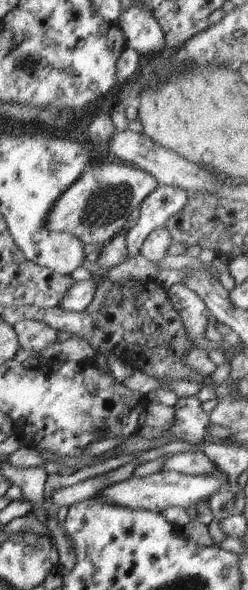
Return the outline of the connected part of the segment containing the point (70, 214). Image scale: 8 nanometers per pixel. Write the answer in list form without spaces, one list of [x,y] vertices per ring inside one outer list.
[[[114,161],[112,163],[93,163],[87,165],[80,177],[55,201],[46,220],[49,232],[66,232],[77,237],[84,245],[96,243],[105,245],[116,234],[122,231],[131,211],[158,187],[157,181],[136,166]]]

